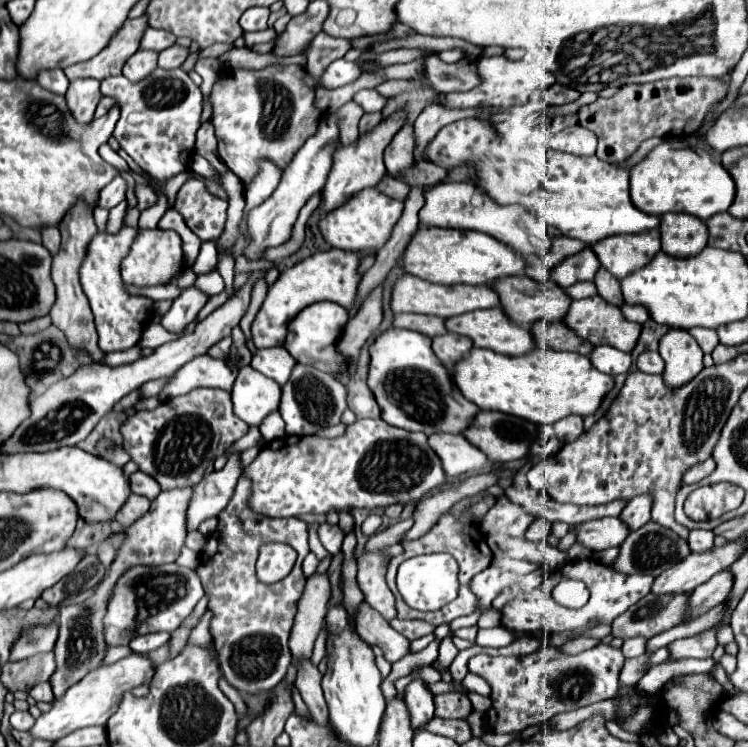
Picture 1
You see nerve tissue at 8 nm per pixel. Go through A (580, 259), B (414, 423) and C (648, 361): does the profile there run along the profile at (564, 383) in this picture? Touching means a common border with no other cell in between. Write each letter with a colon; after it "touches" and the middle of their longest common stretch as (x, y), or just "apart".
A: apart
B: touches (462, 392)
C: apart

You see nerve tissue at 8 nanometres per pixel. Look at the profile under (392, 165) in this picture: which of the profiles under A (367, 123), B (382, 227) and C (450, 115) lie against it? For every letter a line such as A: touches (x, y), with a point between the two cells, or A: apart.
A: apart
B: apart
C: touches (414, 143)

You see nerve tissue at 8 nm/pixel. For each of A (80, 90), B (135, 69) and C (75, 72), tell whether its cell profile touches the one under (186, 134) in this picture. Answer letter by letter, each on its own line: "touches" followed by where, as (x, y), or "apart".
A: touches (99, 89)
B: touches (139, 81)
C: touches (110, 76)

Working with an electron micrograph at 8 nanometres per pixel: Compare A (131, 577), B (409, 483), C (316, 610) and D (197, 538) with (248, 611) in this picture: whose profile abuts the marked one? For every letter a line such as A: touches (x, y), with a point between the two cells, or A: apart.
A: touches (199, 580)
B: touches (256, 511)
C: touches (294, 620)
D: touches (203, 545)

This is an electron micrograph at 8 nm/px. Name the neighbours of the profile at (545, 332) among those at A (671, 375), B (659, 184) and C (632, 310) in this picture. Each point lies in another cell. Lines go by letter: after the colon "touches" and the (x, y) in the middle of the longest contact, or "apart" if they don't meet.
A: apart
B: apart
C: apart

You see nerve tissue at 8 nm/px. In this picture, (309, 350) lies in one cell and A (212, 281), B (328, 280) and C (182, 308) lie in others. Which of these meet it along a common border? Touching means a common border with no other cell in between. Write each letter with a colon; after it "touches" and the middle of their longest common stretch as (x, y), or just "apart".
A: apart
B: touches (309, 305)
C: apart

